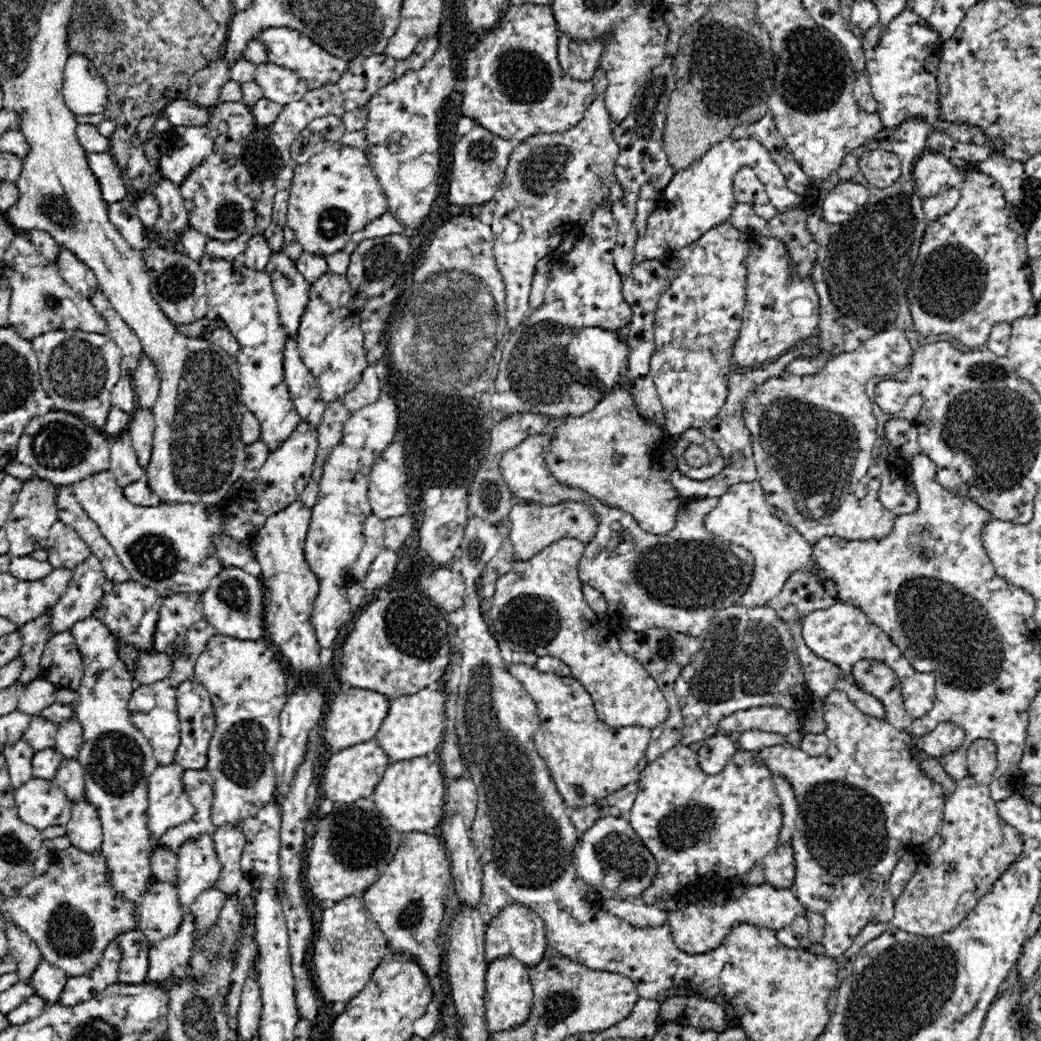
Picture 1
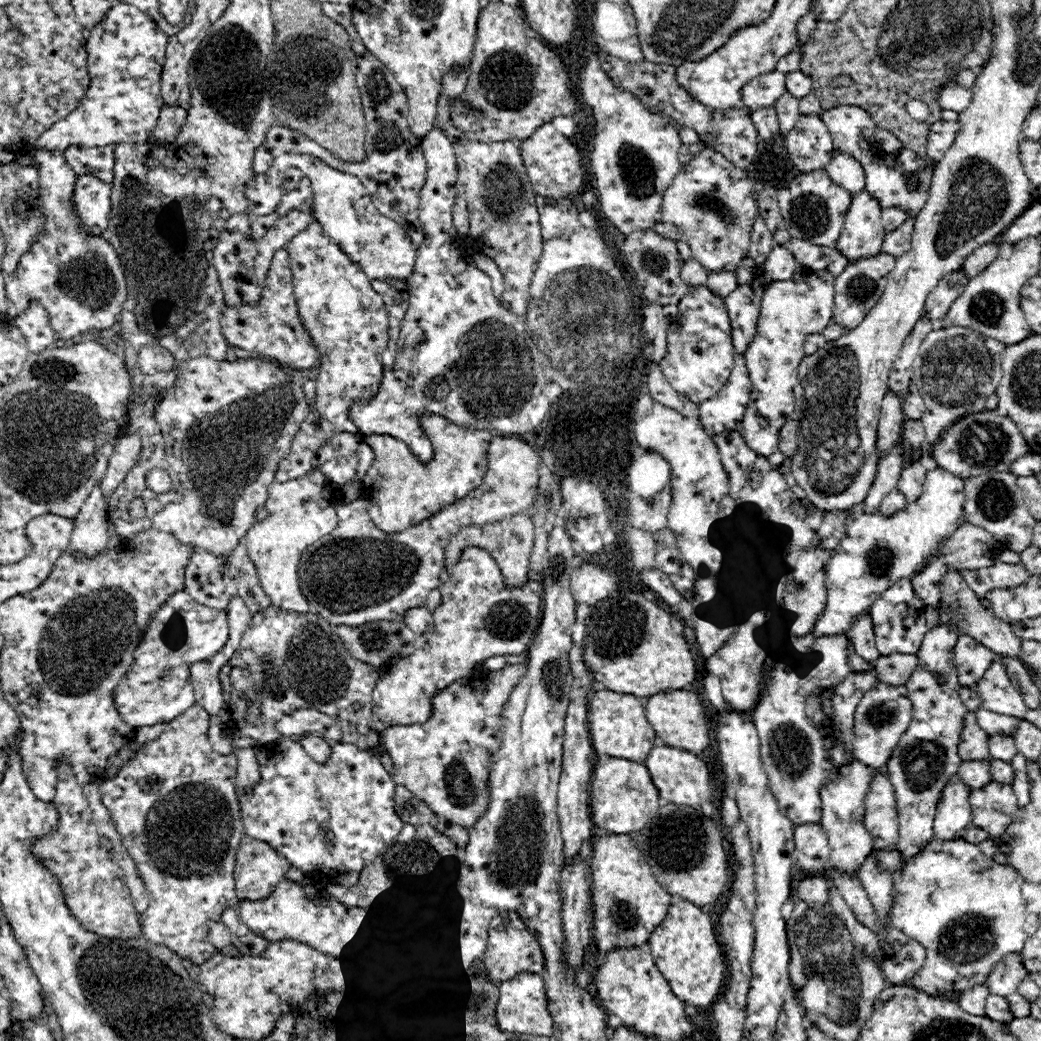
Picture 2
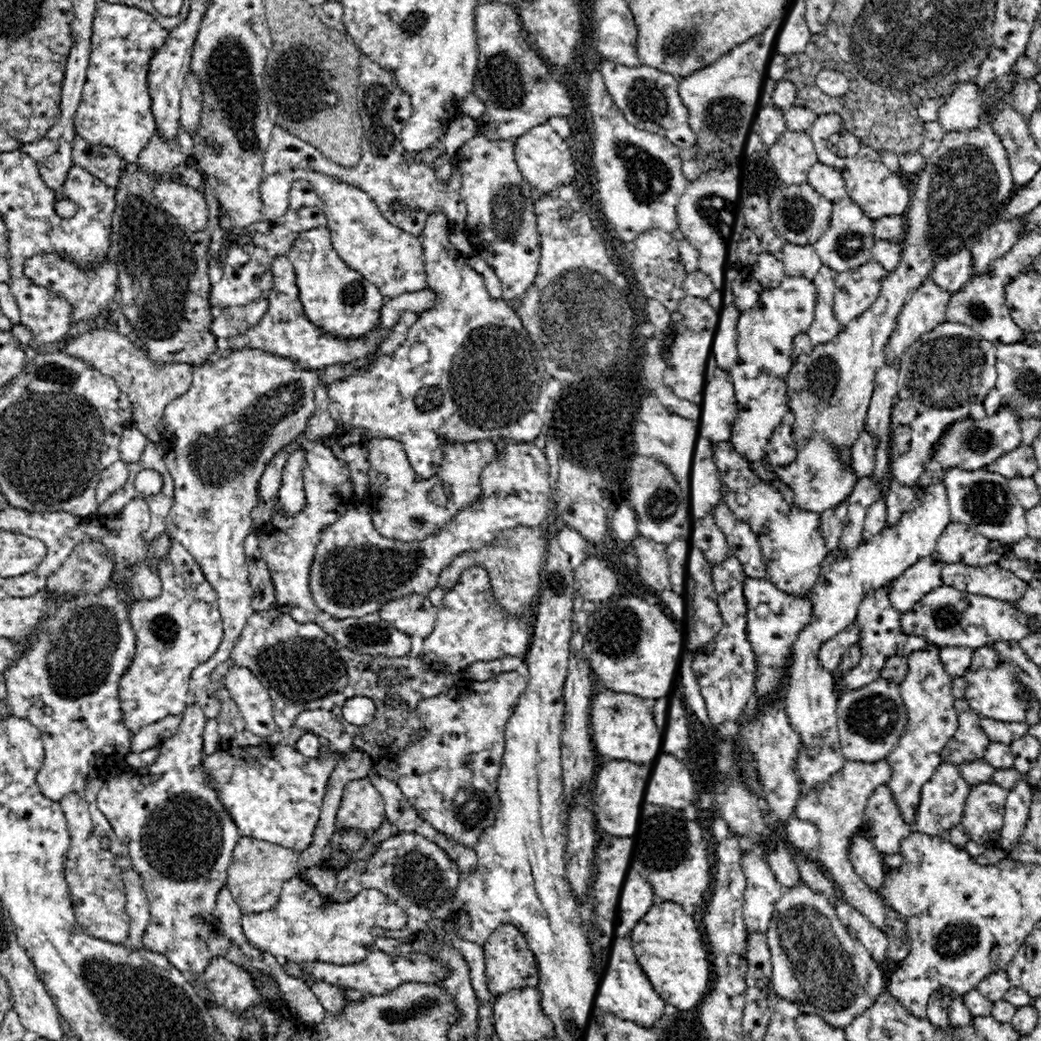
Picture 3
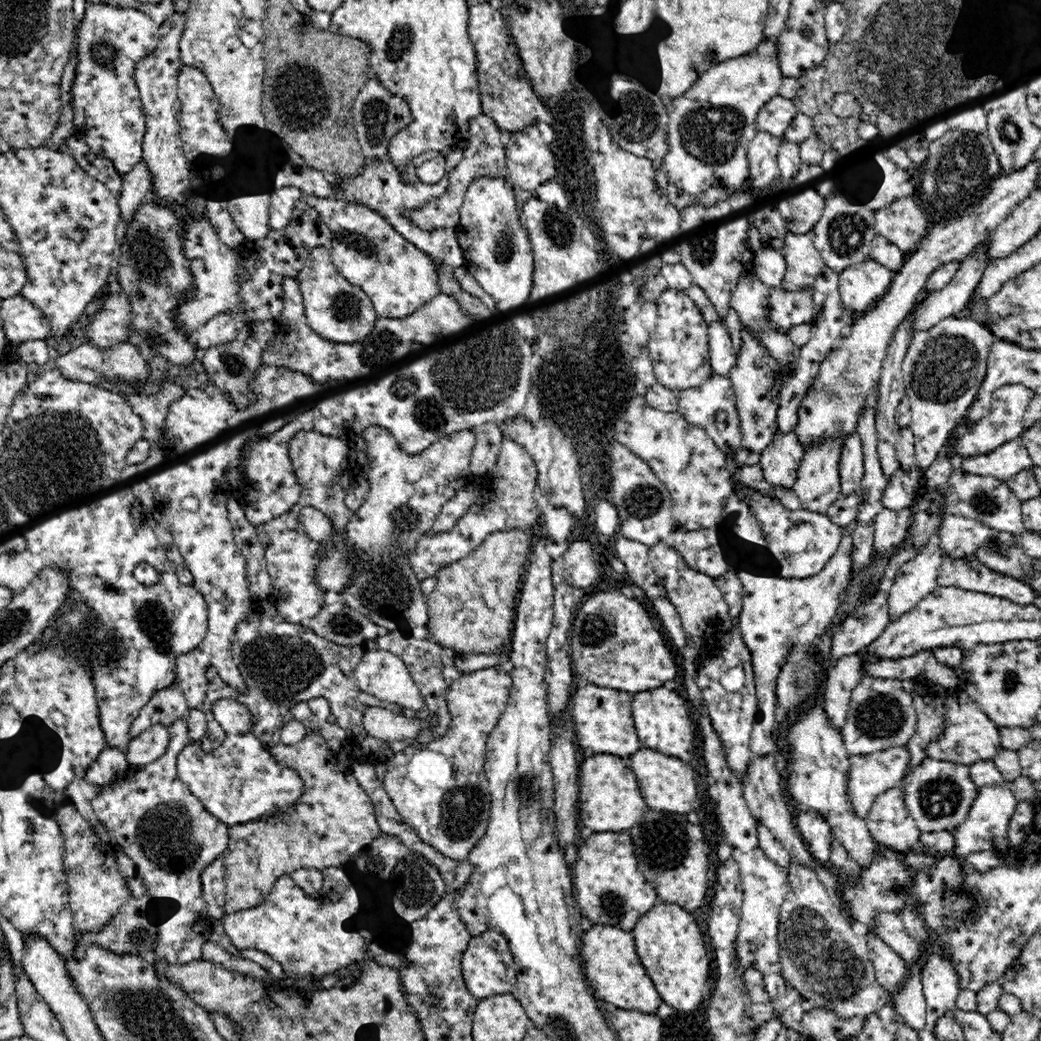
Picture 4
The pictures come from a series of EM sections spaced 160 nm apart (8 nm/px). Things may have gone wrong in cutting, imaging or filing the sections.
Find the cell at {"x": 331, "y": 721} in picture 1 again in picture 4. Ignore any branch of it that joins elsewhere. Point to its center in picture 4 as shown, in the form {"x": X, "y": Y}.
{"x": 664, "y": 724}

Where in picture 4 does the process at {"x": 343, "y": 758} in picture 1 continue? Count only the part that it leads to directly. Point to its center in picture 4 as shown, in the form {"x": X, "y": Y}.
{"x": 668, "y": 784}

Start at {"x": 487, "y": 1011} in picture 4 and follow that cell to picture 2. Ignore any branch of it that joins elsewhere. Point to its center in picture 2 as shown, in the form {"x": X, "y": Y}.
{"x": 522, "y": 1008}

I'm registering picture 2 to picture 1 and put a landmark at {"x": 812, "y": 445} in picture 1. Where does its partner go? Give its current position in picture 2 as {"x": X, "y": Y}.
{"x": 228, "y": 445}

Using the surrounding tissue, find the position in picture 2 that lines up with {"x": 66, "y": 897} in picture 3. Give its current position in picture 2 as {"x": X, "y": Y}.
{"x": 64, "y": 897}

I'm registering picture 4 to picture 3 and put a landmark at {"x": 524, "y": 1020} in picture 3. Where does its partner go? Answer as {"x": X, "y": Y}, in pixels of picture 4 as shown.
{"x": 514, "y": 1016}

